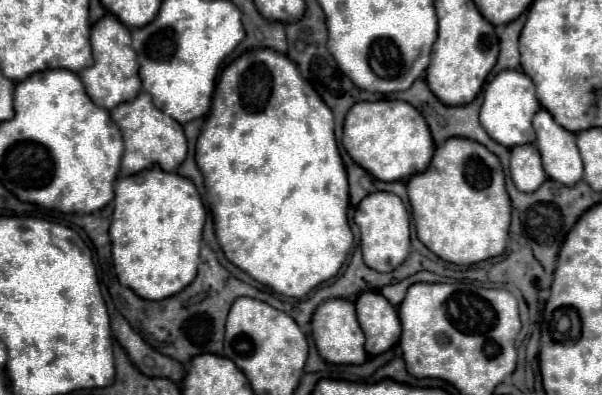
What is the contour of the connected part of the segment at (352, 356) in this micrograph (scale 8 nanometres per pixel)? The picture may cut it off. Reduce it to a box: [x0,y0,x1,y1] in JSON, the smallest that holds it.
[312,299,366,365]

